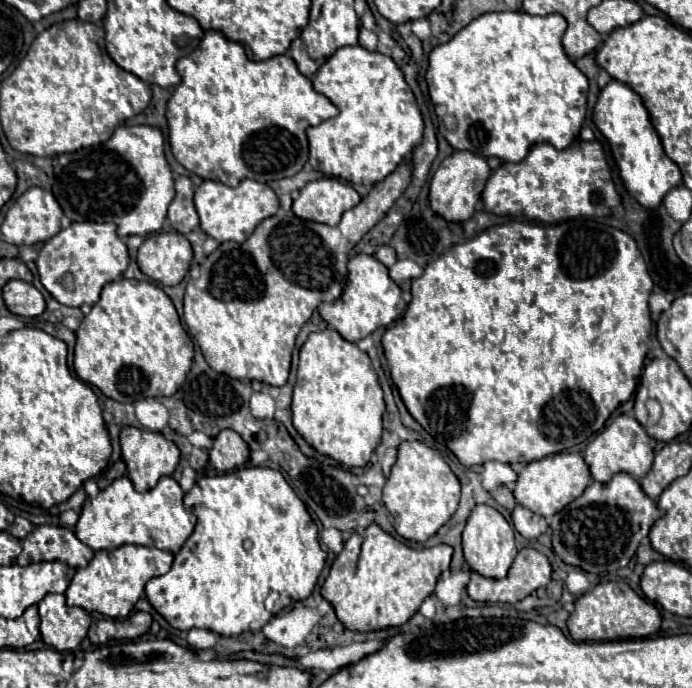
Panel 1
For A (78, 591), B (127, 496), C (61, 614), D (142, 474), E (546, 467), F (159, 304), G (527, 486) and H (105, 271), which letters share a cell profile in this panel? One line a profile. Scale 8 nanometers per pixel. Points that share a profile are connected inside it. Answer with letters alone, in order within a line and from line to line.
A
B
C
D
E G
F
H

